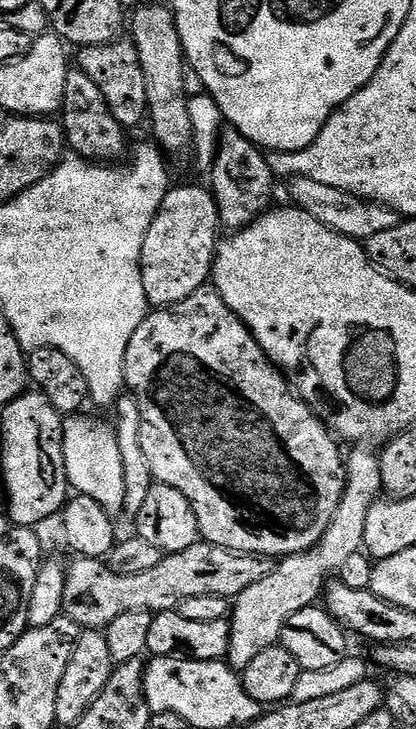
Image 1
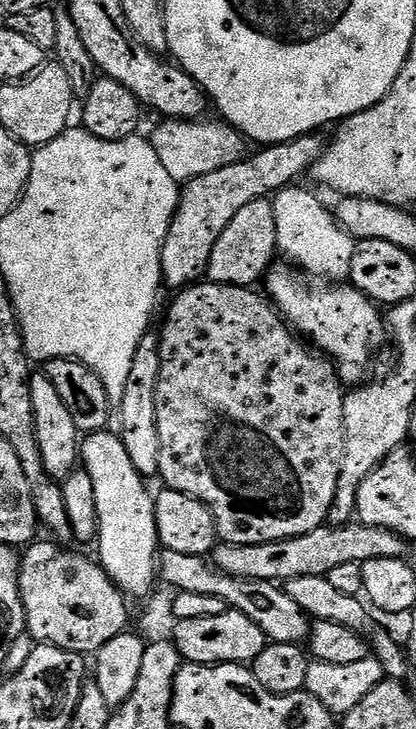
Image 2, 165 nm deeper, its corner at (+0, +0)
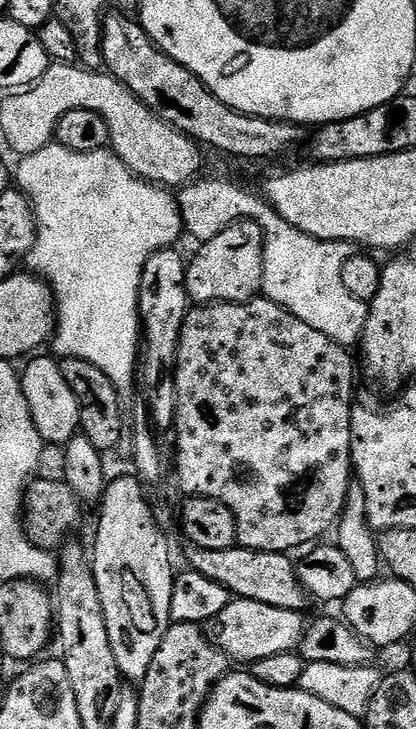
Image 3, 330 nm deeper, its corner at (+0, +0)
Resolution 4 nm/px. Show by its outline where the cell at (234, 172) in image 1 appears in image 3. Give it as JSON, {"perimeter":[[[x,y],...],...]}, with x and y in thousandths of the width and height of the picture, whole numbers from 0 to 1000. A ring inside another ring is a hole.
{"perimeter":[[[575,302],[524,326],[478,336],[464,357],[450,358],[447,398],[464,418],[579,417],[618,410],[635,392],[635,317],[606,302]]]}

